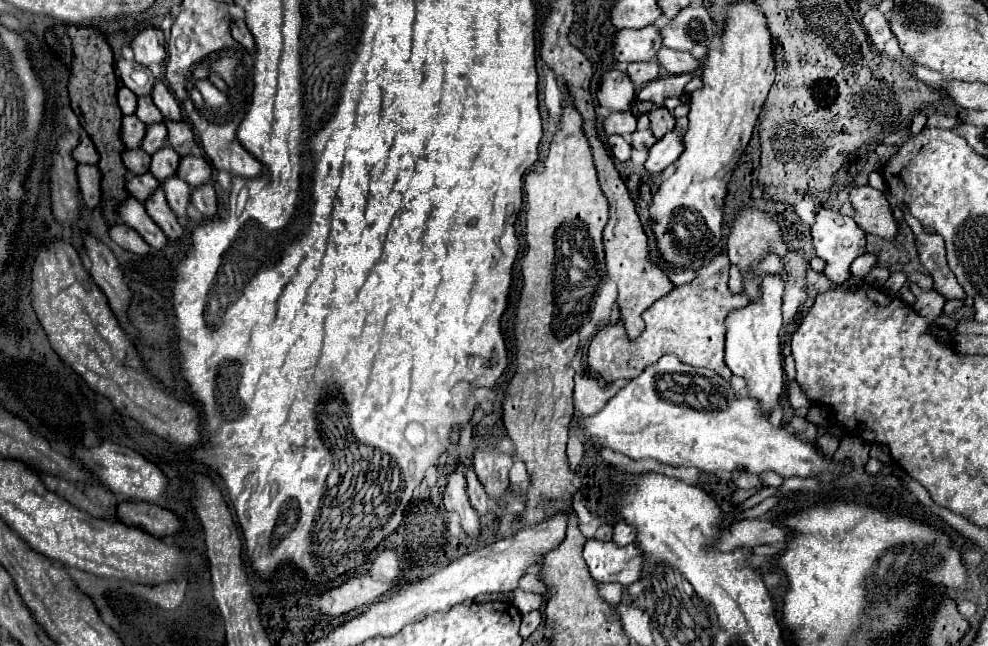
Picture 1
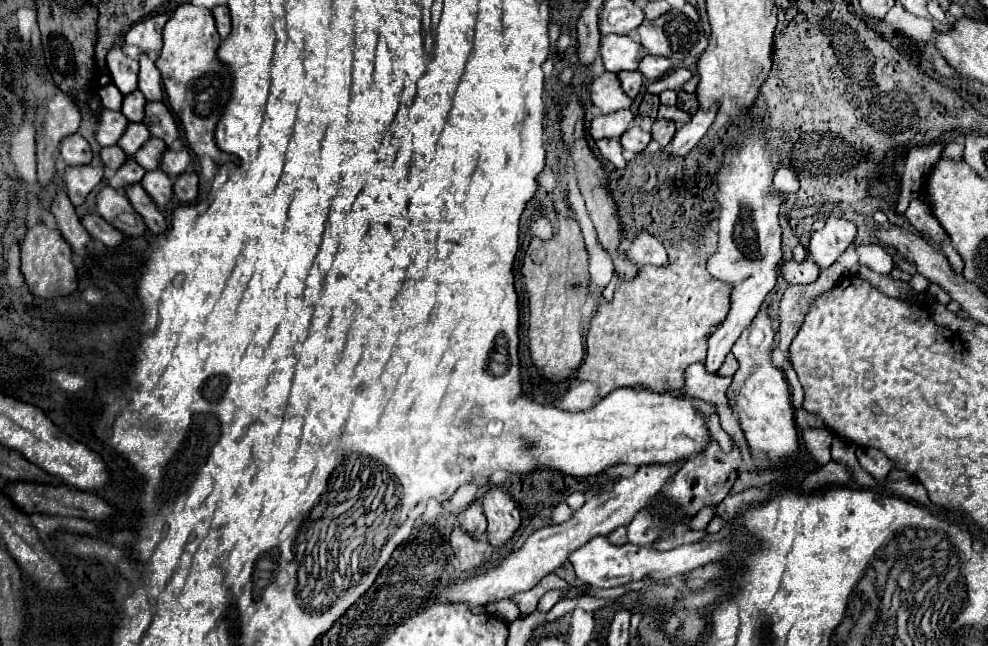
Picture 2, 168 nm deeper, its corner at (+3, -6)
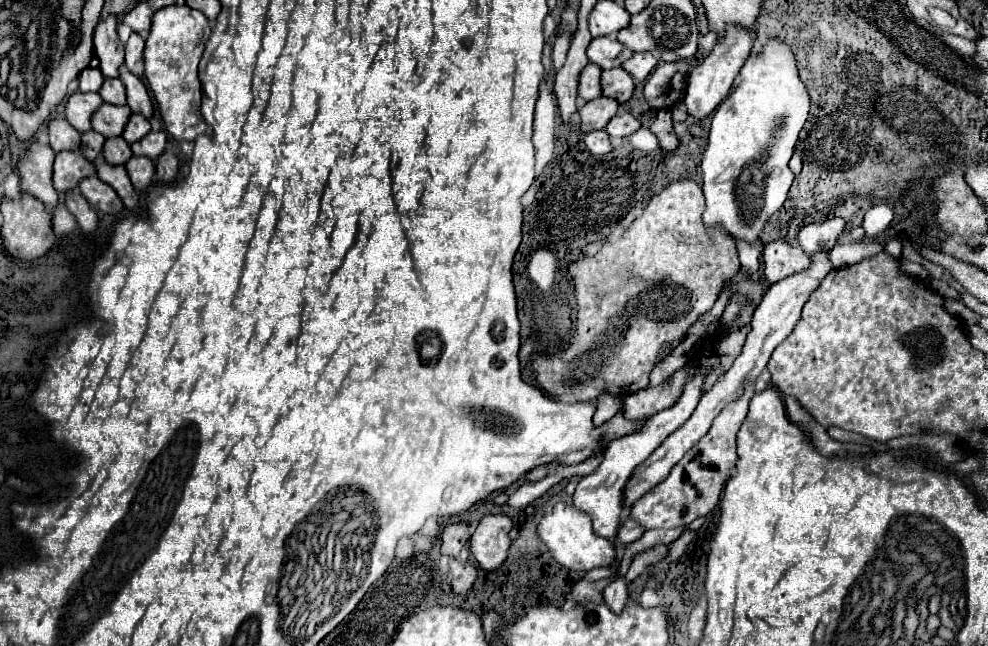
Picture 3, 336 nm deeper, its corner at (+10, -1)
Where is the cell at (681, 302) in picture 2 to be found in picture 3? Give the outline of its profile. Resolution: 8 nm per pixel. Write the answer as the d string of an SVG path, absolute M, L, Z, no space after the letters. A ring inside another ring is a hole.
M691 179L675 181L649 201L643 215L623 233L623 243L605 243L597 255L581 257L571 263L569 275L575 281L577 293L577 319L573 335L569 345L565 345L567 349L551 357L537 355L533 363L537 381L547 393L565 401L591 401L601 393L627 397L649 385L649 375L659 361L659 351L663 347L679 345L689 327L711 311L723 283L733 279L741 269L737 255L735 261L727 261L733 259L729 255L737 251L735 241L731 241L727 233L719 233L719 229L703 229L703 211L705 201L701 187Z

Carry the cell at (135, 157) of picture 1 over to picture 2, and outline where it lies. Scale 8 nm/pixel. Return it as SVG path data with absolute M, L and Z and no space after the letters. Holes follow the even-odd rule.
M108 146L108 148L102 148L100 150L100 160L104 162L106 168L118 170L124 164L126 154L124 154L124 150L120 146Z

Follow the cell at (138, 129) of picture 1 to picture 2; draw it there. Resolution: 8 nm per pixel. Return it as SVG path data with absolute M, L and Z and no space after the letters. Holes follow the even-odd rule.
M102 108L96 120L96 132L94 138L100 146L114 146L118 142L118 138L124 134L128 120L116 112L116 110L106 110Z

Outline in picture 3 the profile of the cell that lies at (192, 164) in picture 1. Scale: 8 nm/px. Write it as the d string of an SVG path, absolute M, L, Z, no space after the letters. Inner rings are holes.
M151 131L147 137L143 137L143 141L137 141L135 145L131 145L131 149L133 149L133 155L143 155L155 161L159 155L163 155L165 145L167 145L165 131L159 131L159 133Z

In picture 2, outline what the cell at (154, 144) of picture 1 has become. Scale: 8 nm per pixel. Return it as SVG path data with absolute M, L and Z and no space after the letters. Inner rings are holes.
M128 122L126 126L126 134L122 134L122 138L118 140L118 146L128 154L134 156L136 150L150 138L148 128L142 122Z

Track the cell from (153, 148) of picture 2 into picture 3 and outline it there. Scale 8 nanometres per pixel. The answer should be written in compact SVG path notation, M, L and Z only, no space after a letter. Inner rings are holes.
M133 113L133 115L131 115L131 121L127 123L127 129L123 131L123 139L131 145L131 143L135 143L135 141L141 141L149 131L151 131L149 121Z

